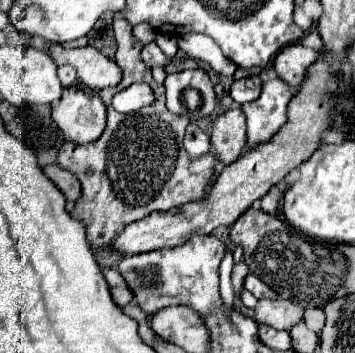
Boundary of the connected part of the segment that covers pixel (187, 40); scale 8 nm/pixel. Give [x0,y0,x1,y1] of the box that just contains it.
[179,33,237,77]

